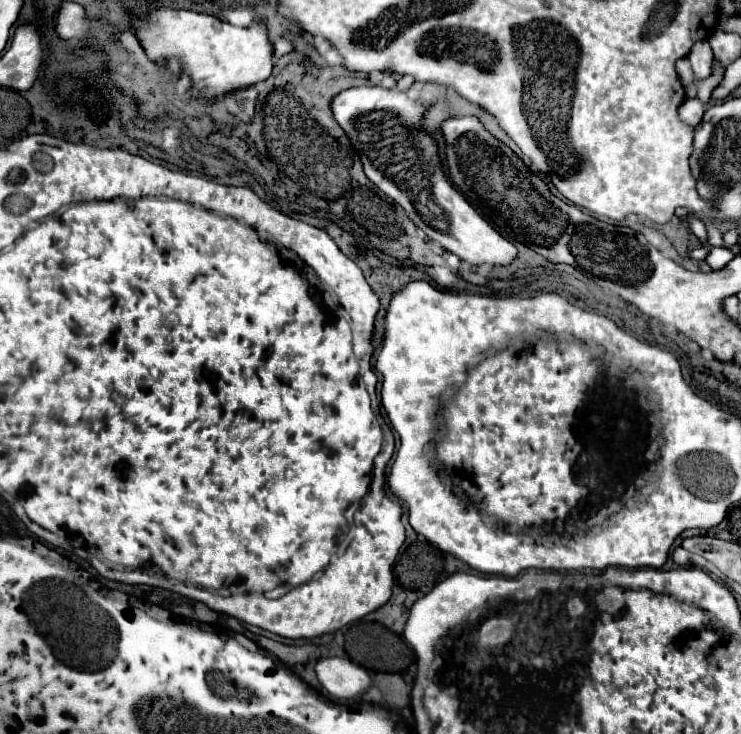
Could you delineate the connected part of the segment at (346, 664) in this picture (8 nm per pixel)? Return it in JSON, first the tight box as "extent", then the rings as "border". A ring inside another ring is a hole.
{"extent":[316,657,370,699],"border":[[[326,657],[316,663],[316,675],[322,687],[336,699],[352,699],[370,687],[370,675],[348,657]]]}

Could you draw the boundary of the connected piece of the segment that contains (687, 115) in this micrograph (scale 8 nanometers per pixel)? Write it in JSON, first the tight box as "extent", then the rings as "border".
{"extent":[680,99,704,125],"border":[[[686,99],[684,105],[680,107],[680,119],[688,125],[698,125],[704,115],[704,105],[700,99]]]}

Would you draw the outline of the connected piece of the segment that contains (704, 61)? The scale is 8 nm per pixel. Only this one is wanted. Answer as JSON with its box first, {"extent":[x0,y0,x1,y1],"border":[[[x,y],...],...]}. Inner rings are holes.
{"extent":[688,40,713,81],"border":[[[707,40],[696,42],[688,59],[690,59],[696,81],[706,79],[712,73],[713,53]]]}

